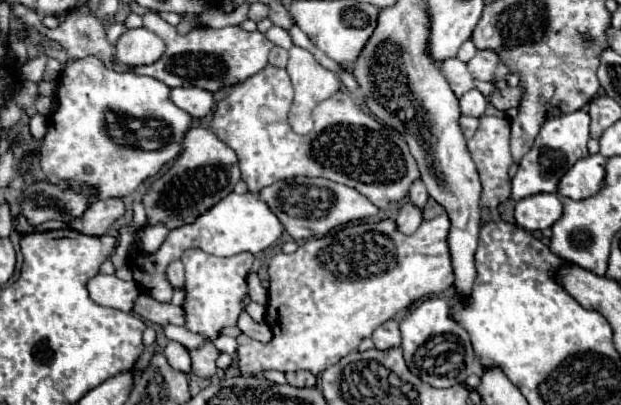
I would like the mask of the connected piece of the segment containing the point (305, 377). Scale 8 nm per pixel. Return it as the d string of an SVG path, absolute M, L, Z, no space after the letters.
M295 371L295 373L285 373L285 375L287 375L287 383L295 387L315 387L317 385L317 377L309 371Z

